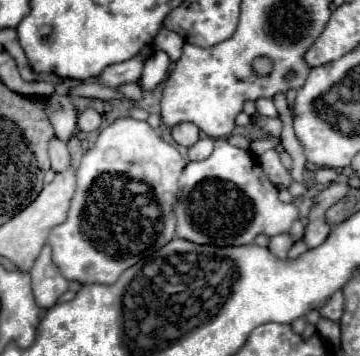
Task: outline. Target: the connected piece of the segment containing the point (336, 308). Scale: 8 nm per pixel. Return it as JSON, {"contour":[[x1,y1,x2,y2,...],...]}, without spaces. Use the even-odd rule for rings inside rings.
{"contour":[[335,292,327,304,323,308,319,308,319,314,325,316,325,318,331,318,331,320,339,320,341,314,343,314,343,292]]}

